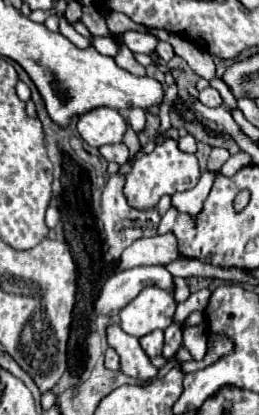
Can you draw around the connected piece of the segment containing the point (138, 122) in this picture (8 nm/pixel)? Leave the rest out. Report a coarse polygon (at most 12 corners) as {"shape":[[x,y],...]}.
{"shape":[[143,109],[128,110],[127,119],[136,133],[144,129]]}

